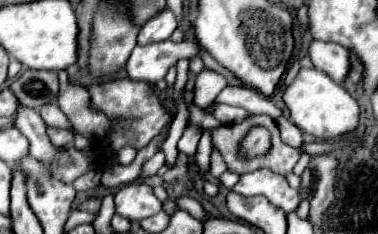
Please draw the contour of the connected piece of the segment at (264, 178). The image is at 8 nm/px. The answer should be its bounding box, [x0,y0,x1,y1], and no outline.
[234,169,298,211]

